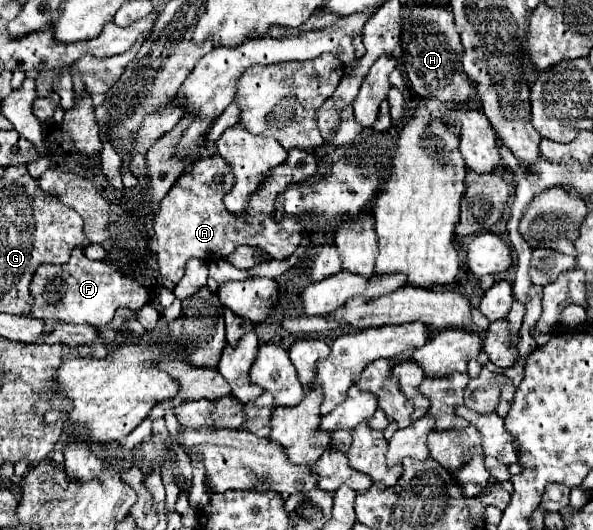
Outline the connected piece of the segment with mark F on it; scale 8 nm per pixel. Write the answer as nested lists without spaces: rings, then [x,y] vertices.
[[[75,247],[71,251],[71,259],[65,265],[39,265],[33,281],[31,281],[31,295],[35,297],[33,303],[33,317],[41,319],[47,325],[47,331],[51,331],[51,323],[87,323],[87,325],[107,325],[113,319],[113,313],[119,307],[127,307],[131,311],[137,311],[145,305],[149,299],[149,291],[137,281],[127,277],[123,271],[115,269],[107,261],[91,261],[83,255],[83,247]]]

